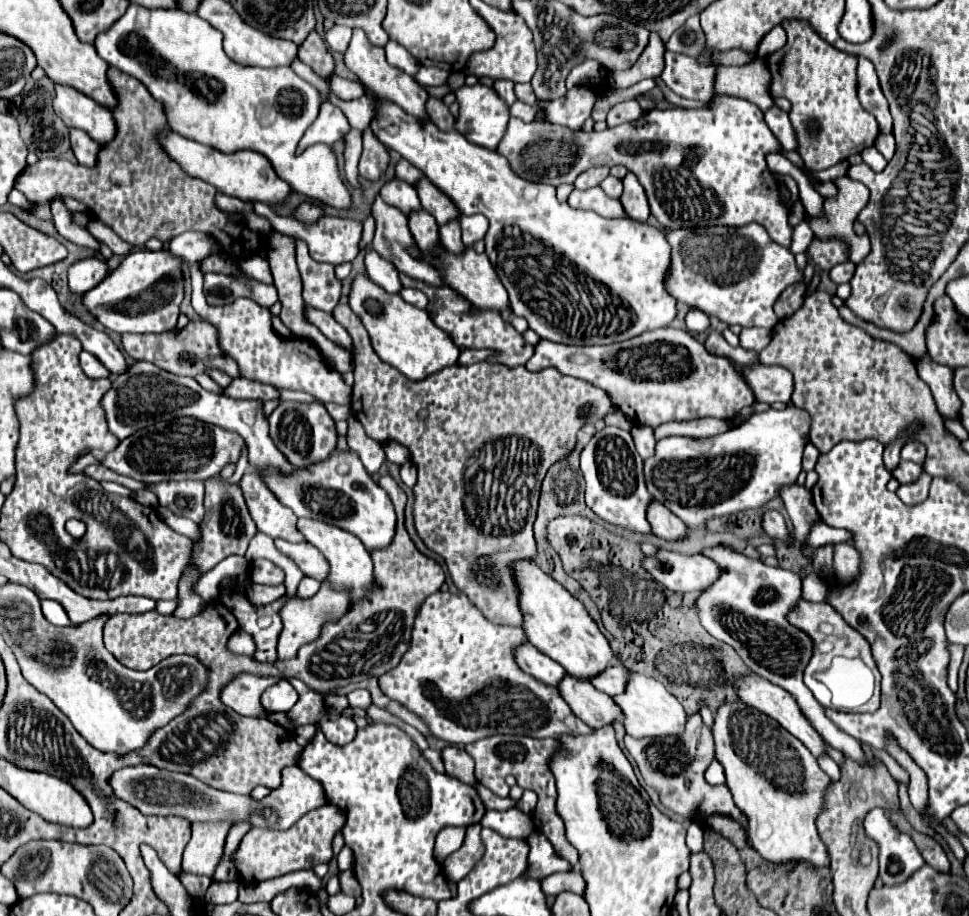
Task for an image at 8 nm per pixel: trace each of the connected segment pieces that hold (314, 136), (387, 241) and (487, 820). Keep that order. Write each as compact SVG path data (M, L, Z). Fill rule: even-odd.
M324 102L316 122L306 130L302 142L306 146L318 144L318 142L334 144L338 140L344 140L344 136L350 132L350 128L352 126L348 124L348 120L346 120L346 116L344 116L344 112L340 108Z
M376 196L376 198L374 198L374 204L372 204L372 216L374 216L374 220L376 220L376 236L374 236L372 248L374 248L382 258L390 260L400 272L404 272L404 274L408 274L408 276L412 276L412 278L420 278L420 280L426 282L426 284L442 286L440 274L438 274L434 268L430 268L430 264L420 262L420 260L416 260L414 256L410 256L408 248L414 246L416 242L414 242L414 238L410 238L410 230L408 230L408 226L406 226L406 222L408 222L406 214L402 214L402 210L398 210L398 208L382 202L382 198Z
M508 808L504 812L488 810L480 820L482 826L496 830L506 838L522 838L526 840L534 832L534 822L528 814L520 812L518 808Z

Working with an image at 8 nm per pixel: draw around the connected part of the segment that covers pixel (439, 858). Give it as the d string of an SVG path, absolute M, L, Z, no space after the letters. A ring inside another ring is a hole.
M446 826L438 832L436 836L436 846L434 846L434 858L438 864L444 862L446 856L450 856L464 840L464 826Z

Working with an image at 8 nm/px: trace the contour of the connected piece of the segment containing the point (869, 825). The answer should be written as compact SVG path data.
M872 808L866 814L864 832L878 844L880 876L884 884L900 884L924 866L924 858L920 856L910 834L898 830L882 808Z

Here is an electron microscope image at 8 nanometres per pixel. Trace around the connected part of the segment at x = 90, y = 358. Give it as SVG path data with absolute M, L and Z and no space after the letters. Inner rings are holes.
M86 350L80 354L80 366L88 378L110 378L110 372L102 366L102 362L98 362L98 358Z

